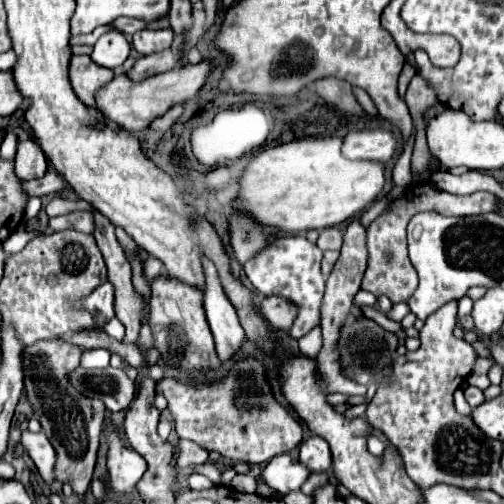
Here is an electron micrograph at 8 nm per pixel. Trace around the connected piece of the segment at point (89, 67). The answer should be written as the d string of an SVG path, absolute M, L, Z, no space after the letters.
M72 55L68 75L70 75L70 83L72 83L72 89L78 95L78 99L84 105L94 107L94 93L104 83L108 83L108 79L114 77L114 71L92 63L90 55Z

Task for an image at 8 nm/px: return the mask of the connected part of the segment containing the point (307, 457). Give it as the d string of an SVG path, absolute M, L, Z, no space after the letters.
M308 437L300 445L300 463L304 463L314 473L324 473L332 469L330 447L322 437Z

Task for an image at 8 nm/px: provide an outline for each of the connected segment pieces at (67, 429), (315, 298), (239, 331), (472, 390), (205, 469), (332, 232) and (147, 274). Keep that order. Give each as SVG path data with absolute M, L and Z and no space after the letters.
M40 339L32 345L24 345L22 367L26 397L56 451L56 479L60 483L70 483L76 495L84 495L94 473L106 409L96 399L82 399L82 395L76 393L74 387L64 379L64 365L74 365L74 359L80 359L80 351L76 347L60 339Z
M284 235L278 237L272 247L264 247L264 251L256 255L256 259L244 263L248 279L260 293L280 295L298 305L298 317L288 329L294 339L300 339L320 323L320 305L324 295L324 275L320 273L320 261L322 251L316 247L316 243L310 243L304 235Z
M204 261L206 271L206 291L204 291L204 309L216 341L216 353L220 361L232 361L242 351L244 329L238 321L236 309L222 291L216 267L210 261Z
M472 385L464 387L464 395L466 395L466 401L470 403L470 407L472 407L472 409L484 403L484 393L482 393L478 387L472 387Z
M205 462L204 464L197 465L197 466L191 466L191 468L199 474L203 474L206 476L208 479L212 481L214 485L226 485L230 486L230 483L224 484L221 480L221 472L220 470L216 467L215 464L210 463L210 462Z
M326 227L320 231L320 237L318 237L318 247L322 251L328 251L328 249L334 249L334 251L340 251L342 247L342 229L338 227Z
M156 257L148 259L148 263L144 265L144 279L148 279L148 283L152 283L154 279L160 277L160 269L162 269L162 263Z

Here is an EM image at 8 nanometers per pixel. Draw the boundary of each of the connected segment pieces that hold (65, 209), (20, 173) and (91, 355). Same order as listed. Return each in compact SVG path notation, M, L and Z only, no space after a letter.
M54 197L48 205L46 205L46 213L48 217L58 217L62 213L70 213L70 211L86 211L90 209L90 205L86 201L68 201L68 199L60 199Z
M22 141L18 145L18 153L14 159L14 167L16 167L16 177L20 181L26 179L40 179L46 173L46 157L42 153L42 149L32 141Z
M92 349L92 351L82 353L80 367L84 367L84 369L104 369L104 367L108 367L108 361L110 361L110 351Z

